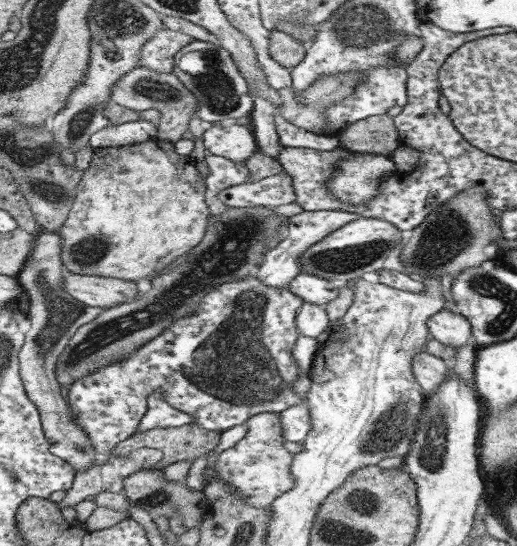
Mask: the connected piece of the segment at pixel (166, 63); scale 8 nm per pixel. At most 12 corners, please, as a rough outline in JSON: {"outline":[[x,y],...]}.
{"outline":[[164,27],[143,44],[138,65],[175,73],[192,40]]}

